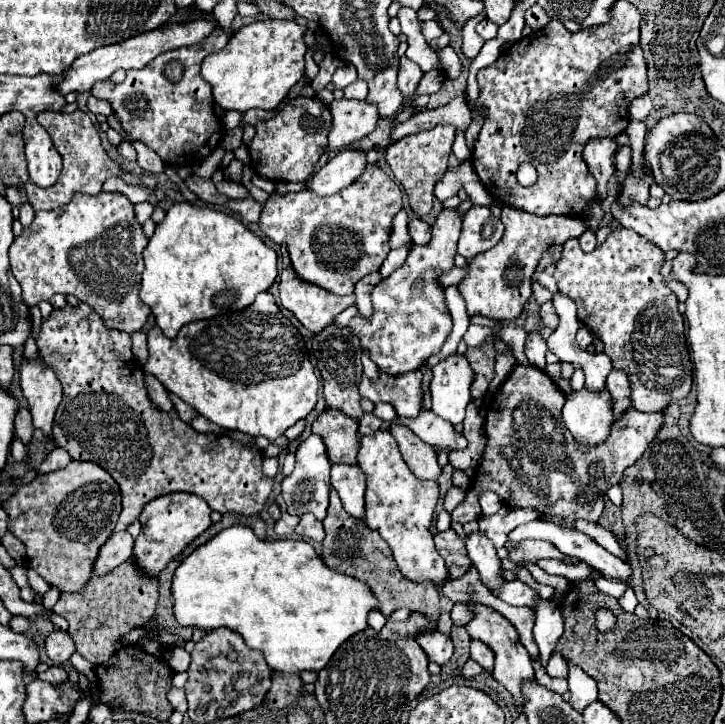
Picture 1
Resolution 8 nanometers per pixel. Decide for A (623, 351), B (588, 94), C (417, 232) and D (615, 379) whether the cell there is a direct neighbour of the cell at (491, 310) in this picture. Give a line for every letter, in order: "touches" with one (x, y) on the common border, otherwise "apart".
A: touches (570, 238)
B: touches (540, 214)
C: apart
D: apart

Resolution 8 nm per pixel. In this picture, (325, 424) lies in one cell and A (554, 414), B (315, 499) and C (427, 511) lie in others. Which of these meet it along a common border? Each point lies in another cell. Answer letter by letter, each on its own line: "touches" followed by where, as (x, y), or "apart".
A: apart
B: touches (325, 446)
C: touches (358, 449)

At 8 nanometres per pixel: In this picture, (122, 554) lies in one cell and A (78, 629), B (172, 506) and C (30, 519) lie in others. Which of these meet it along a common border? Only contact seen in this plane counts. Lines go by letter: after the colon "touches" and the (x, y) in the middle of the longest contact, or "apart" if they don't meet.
A: touches (112, 570)
B: touches (132, 547)
C: touches (98, 552)

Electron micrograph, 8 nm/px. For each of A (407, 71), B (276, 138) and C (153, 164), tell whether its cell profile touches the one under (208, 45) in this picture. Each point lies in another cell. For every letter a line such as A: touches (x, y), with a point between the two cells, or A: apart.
A: apart
B: apart
C: touches (152, 150)

